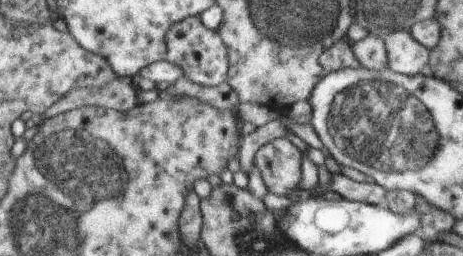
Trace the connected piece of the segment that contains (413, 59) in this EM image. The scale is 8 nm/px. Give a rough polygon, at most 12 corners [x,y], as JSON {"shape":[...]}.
{"shape":[[408,30],[386,35],[388,68],[407,76],[429,62],[429,49]]}

